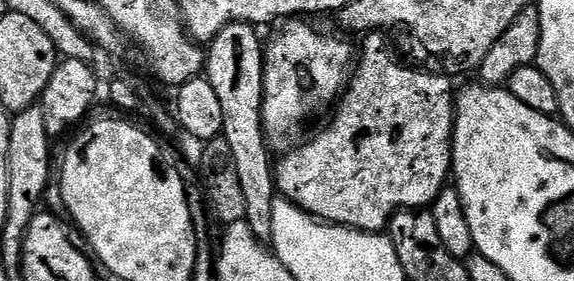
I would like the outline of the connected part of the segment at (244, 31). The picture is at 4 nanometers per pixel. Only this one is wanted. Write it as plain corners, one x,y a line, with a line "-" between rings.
236,21
209,42
208,56
204,61
204,76
212,83
224,110
222,138
232,147
232,159
236,159
236,175
240,175
240,187
244,190
245,221
255,239
263,243
272,235
272,203
276,200
274,165
268,148
266,131
262,128
262,67
264,45
258,42
259,30
244,21

